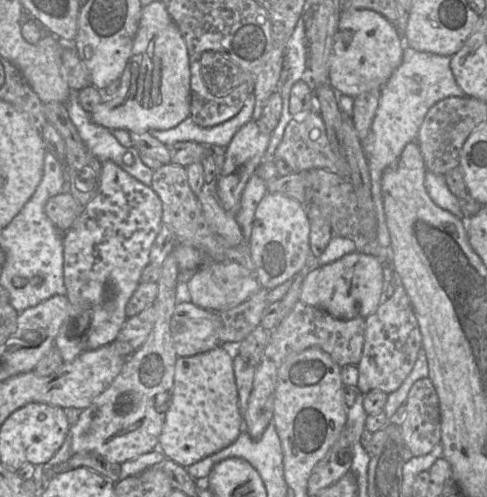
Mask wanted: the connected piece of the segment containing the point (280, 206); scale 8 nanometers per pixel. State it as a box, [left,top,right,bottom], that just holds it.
[249,192,310,290]

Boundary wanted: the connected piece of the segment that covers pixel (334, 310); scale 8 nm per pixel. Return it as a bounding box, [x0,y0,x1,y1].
[299,249,383,319]

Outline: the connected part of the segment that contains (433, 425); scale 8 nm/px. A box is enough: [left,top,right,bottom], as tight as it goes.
[400,378,441,456]

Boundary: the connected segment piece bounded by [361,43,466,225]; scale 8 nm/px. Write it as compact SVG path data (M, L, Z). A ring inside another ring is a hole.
M404 43L401 64L381 89L379 104L369 135L361 142L364 150L375 204L377 224L386 223L381 178L383 172L400 157L406 144L416 142L419 128L429 109L447 97L464 97L450 68L449 56L419 52Z

